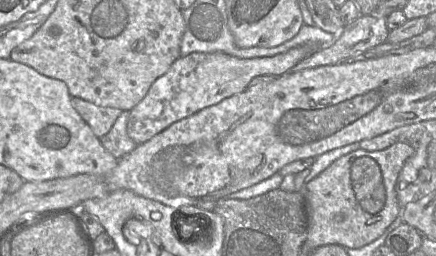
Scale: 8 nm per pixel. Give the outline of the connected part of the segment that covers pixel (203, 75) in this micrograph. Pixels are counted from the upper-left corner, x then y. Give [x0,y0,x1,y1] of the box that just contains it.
[128,44,318,145]

